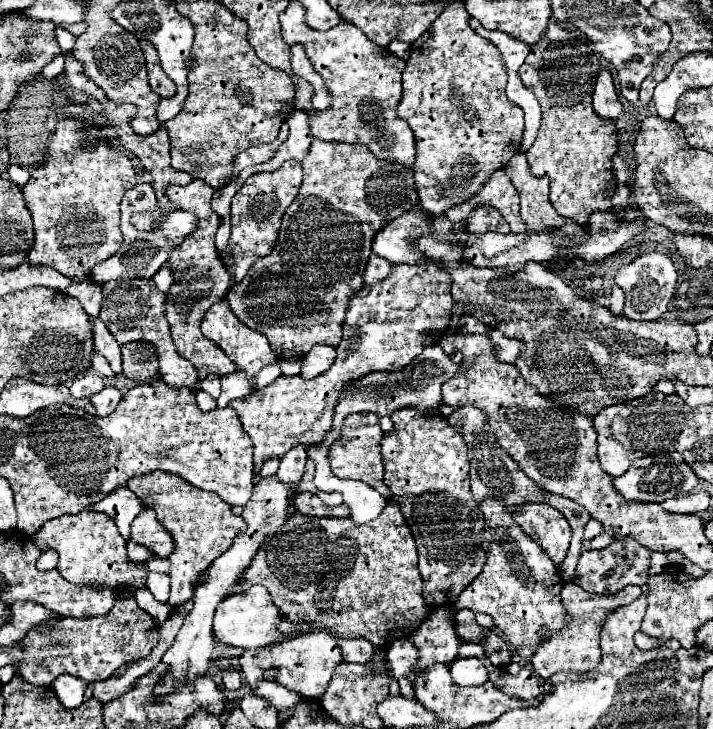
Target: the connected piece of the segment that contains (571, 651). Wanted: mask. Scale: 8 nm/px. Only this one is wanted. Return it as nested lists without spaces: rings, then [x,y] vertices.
[[[564,583],[560,599],[564,601],[564,607],[568,609],[568,627],[556,631],[556,633],[544,633],[544,641],[540,649],[532,655],[530,663],[538,677],[548,679],[556,671],[592,671],[600,663],[600,627],[604,617],[614,611],[618,605],[630,603],[638,595],[634,593],[634,587],[626,587],[624,591],[616,595],[596,595],[580,589],[574,583]]]

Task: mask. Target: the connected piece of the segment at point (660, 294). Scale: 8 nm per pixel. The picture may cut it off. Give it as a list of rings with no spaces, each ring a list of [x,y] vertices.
[[[656,251],[644,253],[638,259],[634,259],[632,263],[622,265],[618,275],[616,275],[616,285],[626,295],[624,315],[628,319],[634,319],[634,321],[656,321],[656,319],[660,319],[668,311],[670,301],[676,293],[676,283],[678,283],[676,279],[678,279],[678,273],[676,273],[674,263],[666,255],[656,253]]]

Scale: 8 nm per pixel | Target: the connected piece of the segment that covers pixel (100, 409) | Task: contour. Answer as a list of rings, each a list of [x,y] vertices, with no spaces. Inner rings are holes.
[[[104,387],[100,393],[90,397],[90,403],[96,407],[96,417],[106,417],[110,415],[116,405],[120,403],[120,391],[116,387]]]

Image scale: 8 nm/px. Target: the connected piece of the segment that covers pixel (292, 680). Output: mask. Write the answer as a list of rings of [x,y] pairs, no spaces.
[[[312,631],[298,637],[290,637],[280,645],[270,645],[266,649],[248,649],[242,657],[238,657],[240,671],[244,673],[244,681],[250,689],[256,689],[260,681],[264,681],[266,671],[276,671],[274,681],[286,689],[292,689],[304,697],[318,697],[328,687],[332,673],[338,663],[342,663],[342,649],[336,639],[326,631]]]

